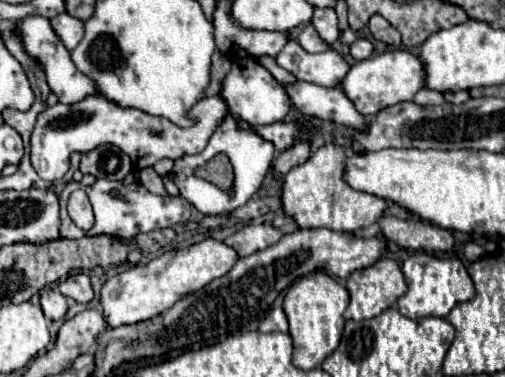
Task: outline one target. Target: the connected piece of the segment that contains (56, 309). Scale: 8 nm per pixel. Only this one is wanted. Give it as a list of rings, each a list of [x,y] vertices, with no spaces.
[[[47,288],[41,292],[41,308],[49,320],[61,320],[67,312],[67,298],[57,288]]]

